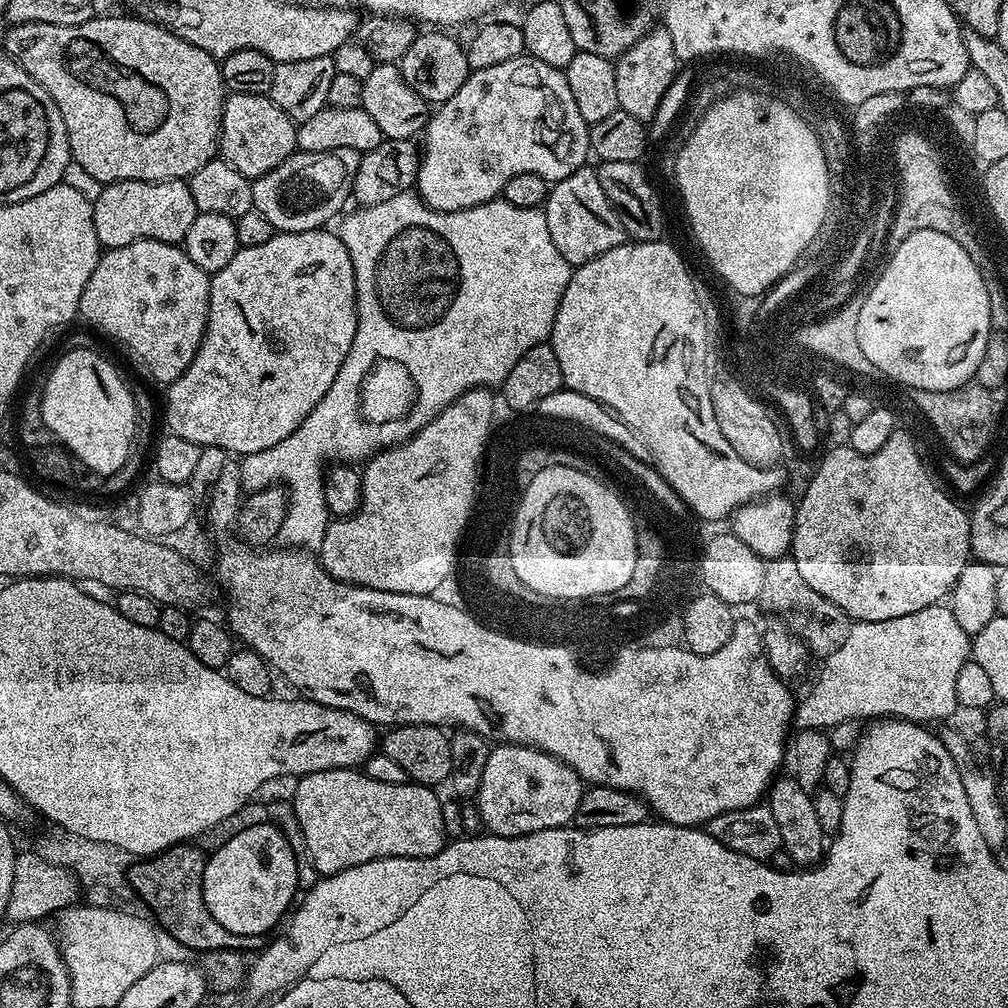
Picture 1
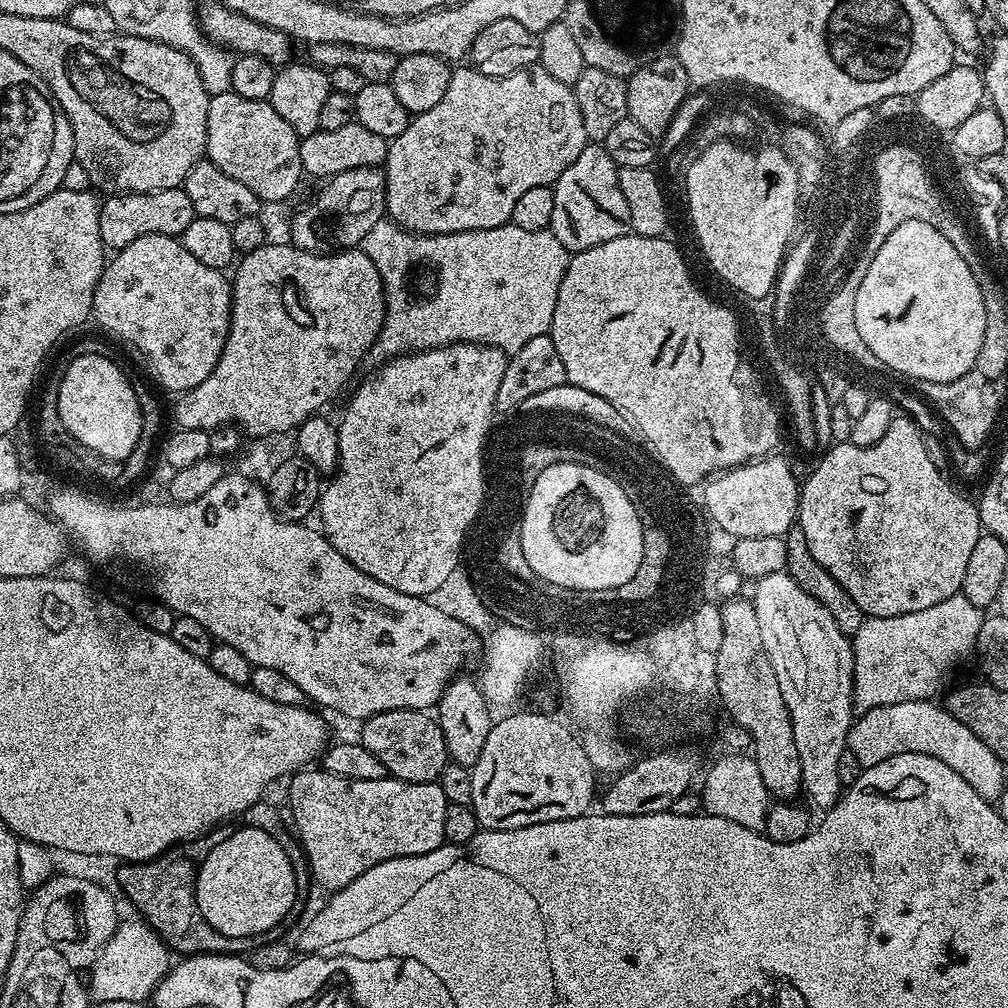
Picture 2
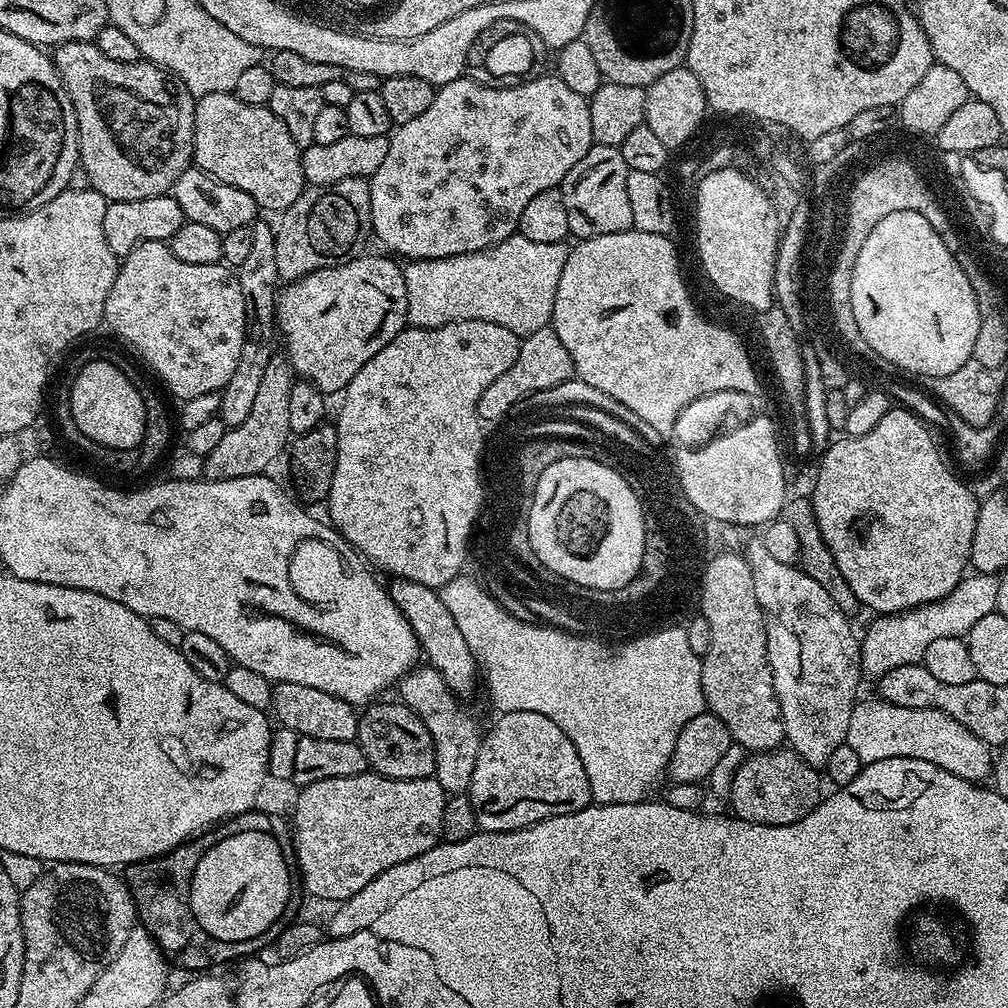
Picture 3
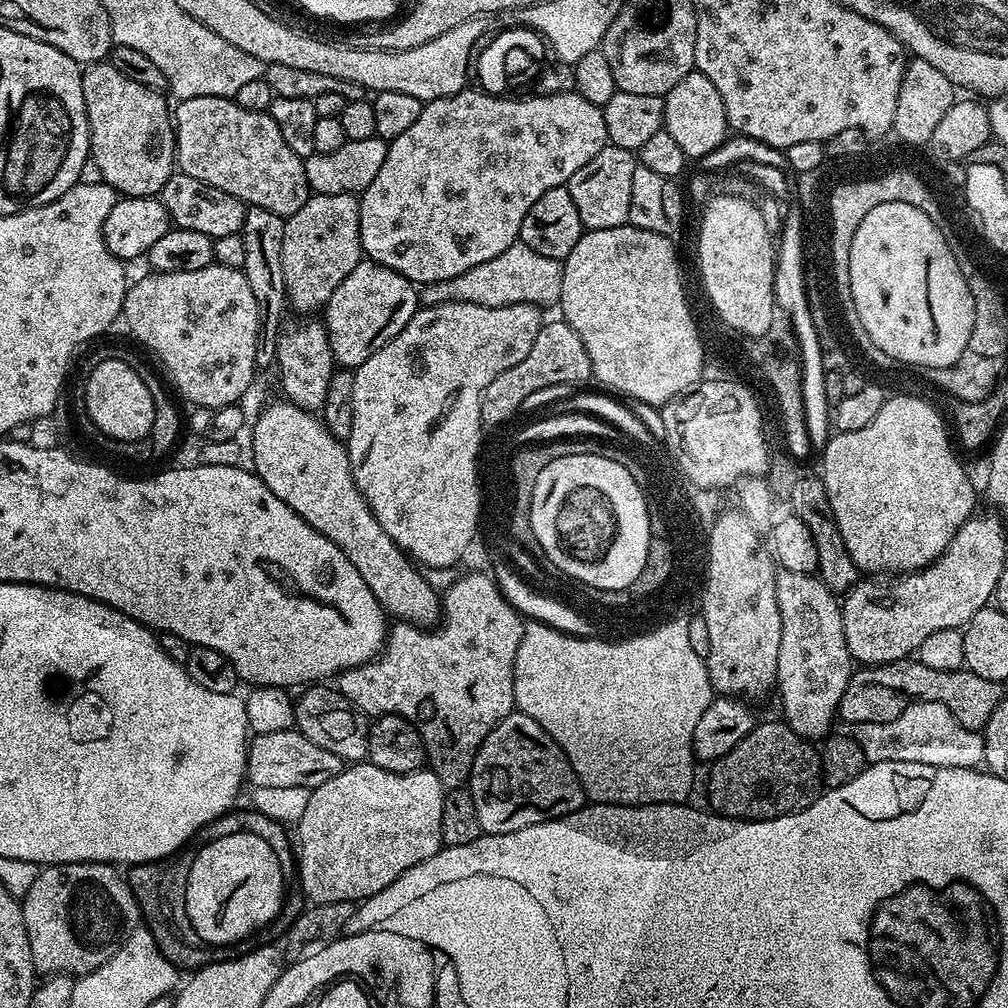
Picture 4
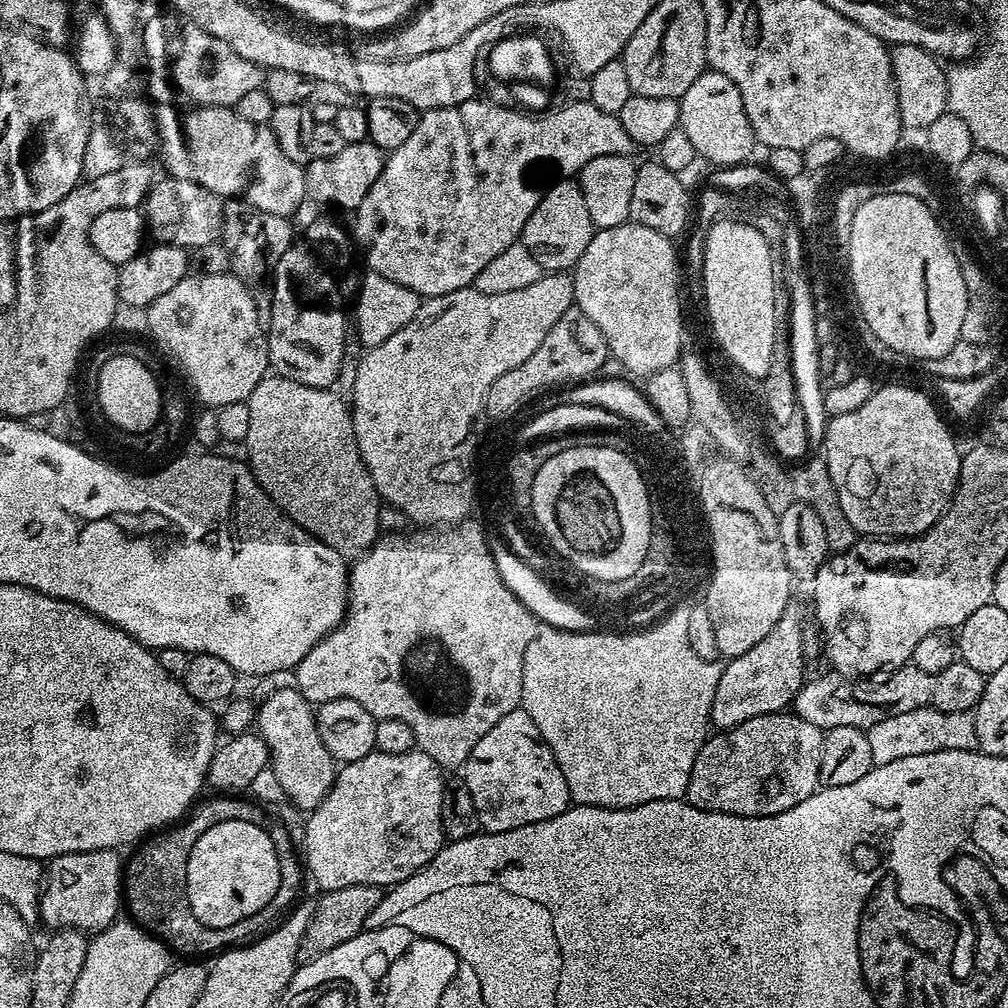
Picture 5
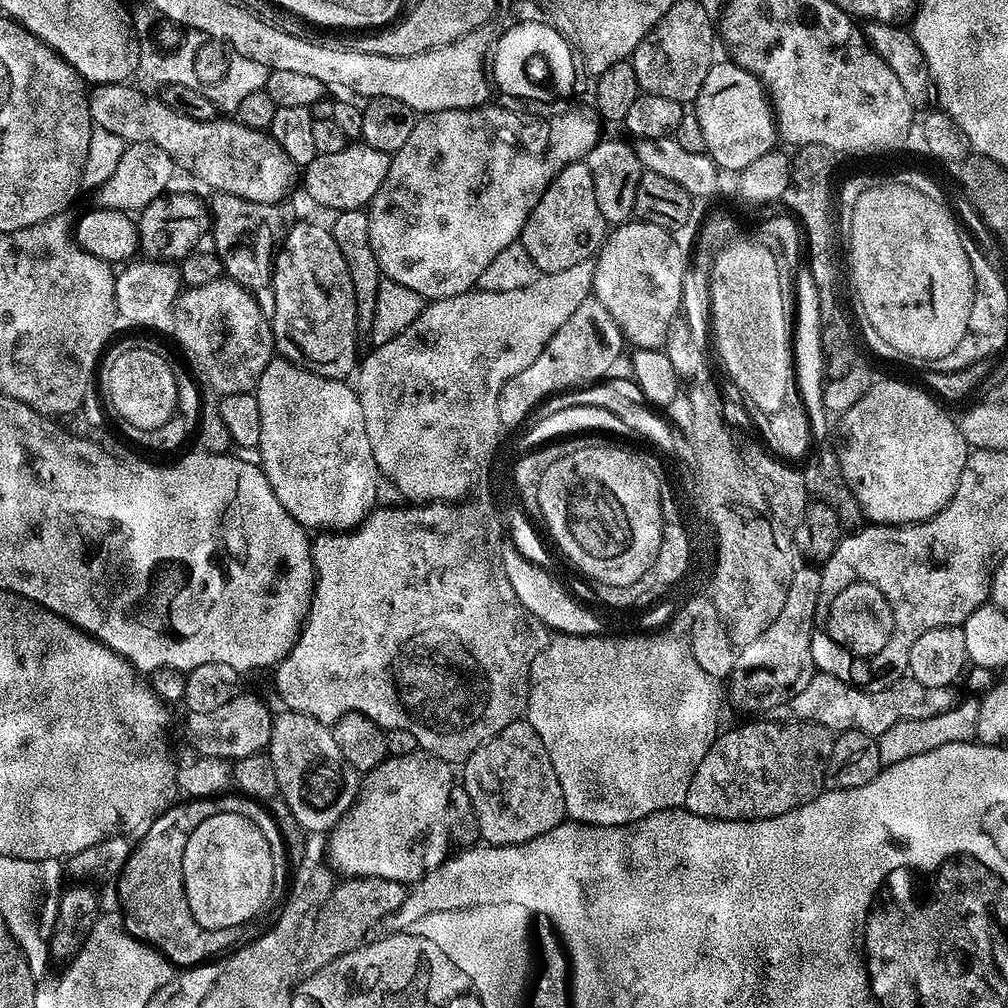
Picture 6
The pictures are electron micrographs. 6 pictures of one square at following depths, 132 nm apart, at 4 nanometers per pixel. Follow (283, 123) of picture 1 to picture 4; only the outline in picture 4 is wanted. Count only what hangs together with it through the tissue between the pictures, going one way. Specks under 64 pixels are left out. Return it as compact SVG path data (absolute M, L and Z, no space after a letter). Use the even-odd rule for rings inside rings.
M226 96L190 98L189 100L179 101L179 103L175 105L174 127L176 129L176 163L179 171L183 173L183 175L189 176L190 178L198 178L198 182L206 182L218 190L226 190L226 194L234 194L234 198L241 200L244 205L261 208L262 210L270 210L274 214L281 216L281 218L287 218L294 214L296 210L301 210L303 204L306 203L310 197L310 189L306 182L304 160L298 154L294 154L294 150L290 150L290 146L286 144L286 138L282 138L282 134L278 131L278 122L274 122L274 118L269 116L267 112L246 110L242 106L238 106L235 99Z

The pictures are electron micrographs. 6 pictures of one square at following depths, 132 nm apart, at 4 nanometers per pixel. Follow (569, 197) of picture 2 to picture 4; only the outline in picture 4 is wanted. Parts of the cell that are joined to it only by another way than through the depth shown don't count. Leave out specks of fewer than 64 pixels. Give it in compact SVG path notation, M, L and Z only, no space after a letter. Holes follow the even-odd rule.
M608 144L582 170L578 170L566 185L574 206L578 206L578 218L588 230L623 228L629 223L630 189L634 183L634 170L638 166L635 155L627 148Z

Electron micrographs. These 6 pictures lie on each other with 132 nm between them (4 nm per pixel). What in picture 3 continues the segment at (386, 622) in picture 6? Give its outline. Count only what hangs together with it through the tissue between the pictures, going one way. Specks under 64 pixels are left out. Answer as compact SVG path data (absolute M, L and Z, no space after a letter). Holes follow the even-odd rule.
M420 666L408 673L398 685L399 699L430 730L434 738L434 754L436 755L436 775L434 779L440 783L448 796L459 796L467 793L470 782L474 778L474 762L478 762L478 750L482 739L482 727L463 708L461 701L448 689L442 674L437 668Z

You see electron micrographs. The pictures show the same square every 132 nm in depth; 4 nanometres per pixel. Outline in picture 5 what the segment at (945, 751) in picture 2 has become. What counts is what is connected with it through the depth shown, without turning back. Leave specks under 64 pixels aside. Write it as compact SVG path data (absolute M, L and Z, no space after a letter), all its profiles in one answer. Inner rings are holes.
M933 708L906 710L906 714L885 716L867 729L870 738L870 758L873 765L898 762L898 758L914 758L914 754L934 754L938 750L977 751L978 730L972 712L939 712Z

